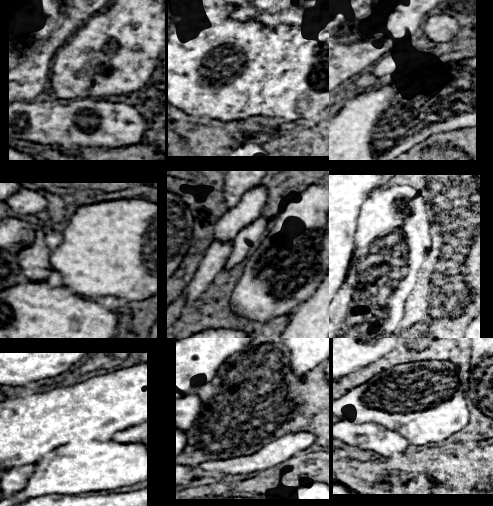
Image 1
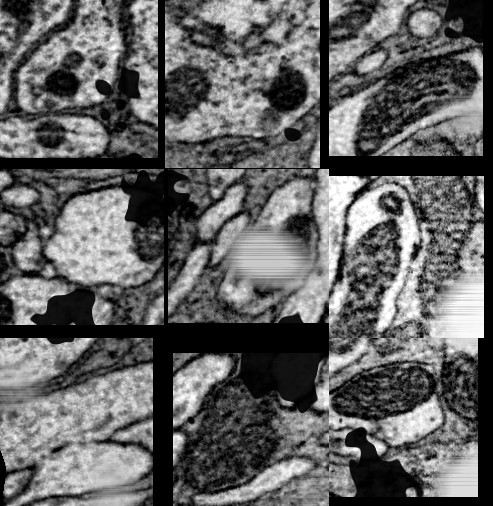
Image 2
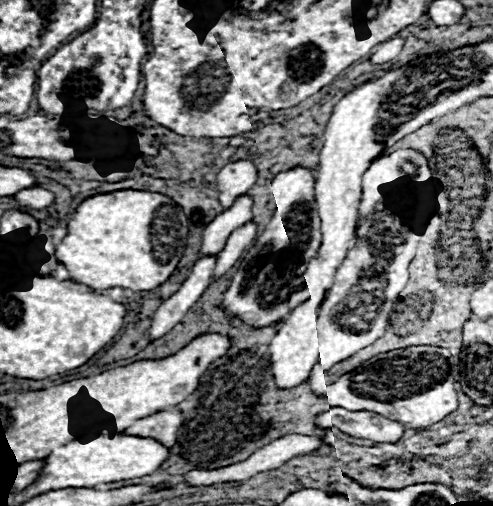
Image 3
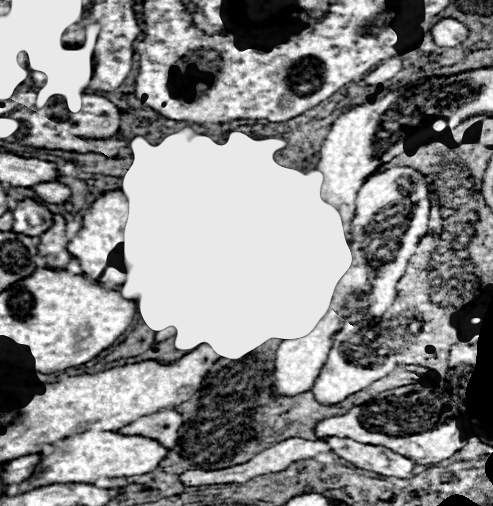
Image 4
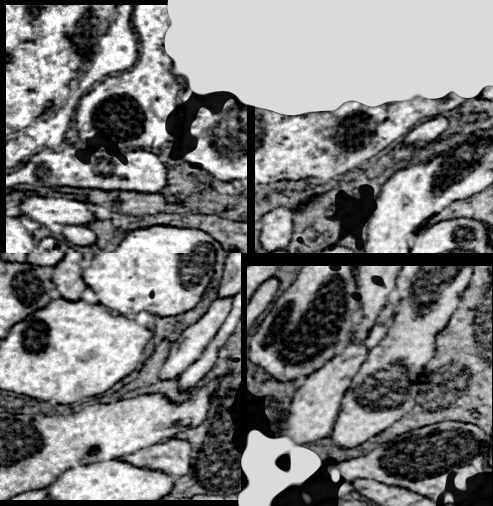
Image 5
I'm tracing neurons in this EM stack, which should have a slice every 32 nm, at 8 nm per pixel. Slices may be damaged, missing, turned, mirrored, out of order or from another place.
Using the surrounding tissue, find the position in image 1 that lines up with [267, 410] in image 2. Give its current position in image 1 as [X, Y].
[277, 382]

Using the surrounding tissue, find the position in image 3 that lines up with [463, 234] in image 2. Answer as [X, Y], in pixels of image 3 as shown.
[478, 202]

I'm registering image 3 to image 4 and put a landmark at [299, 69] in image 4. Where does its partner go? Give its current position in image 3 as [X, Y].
[298, 56]

